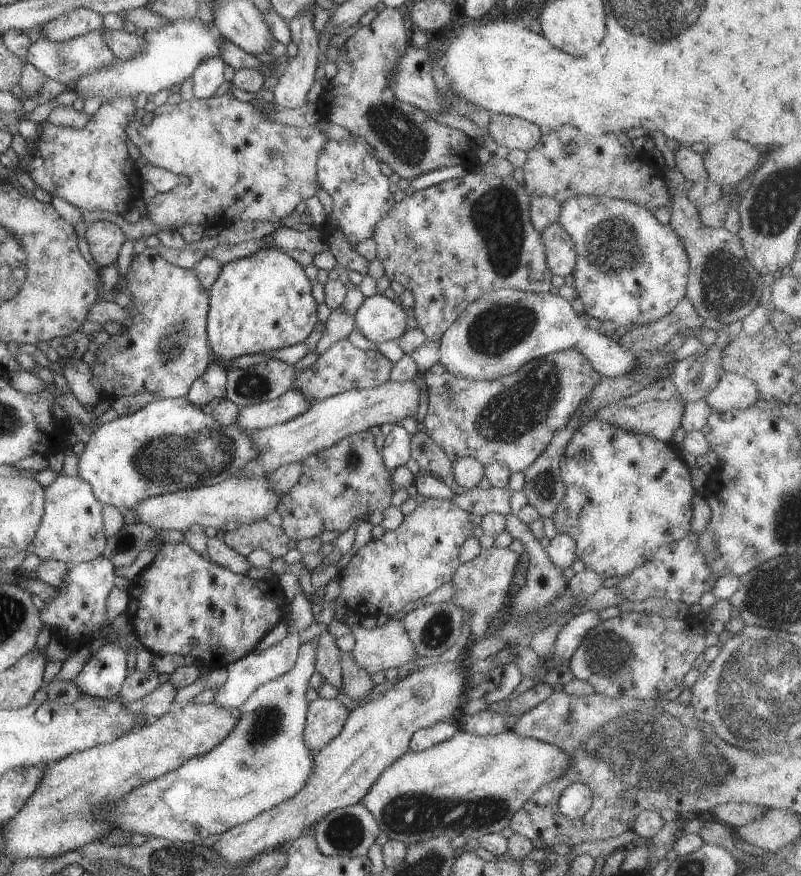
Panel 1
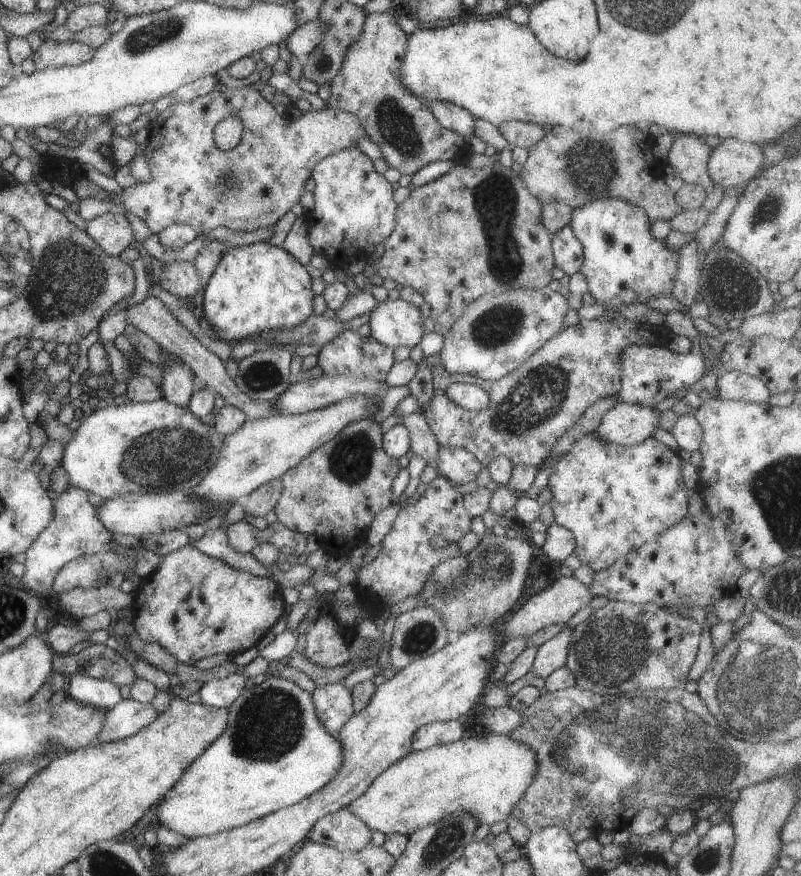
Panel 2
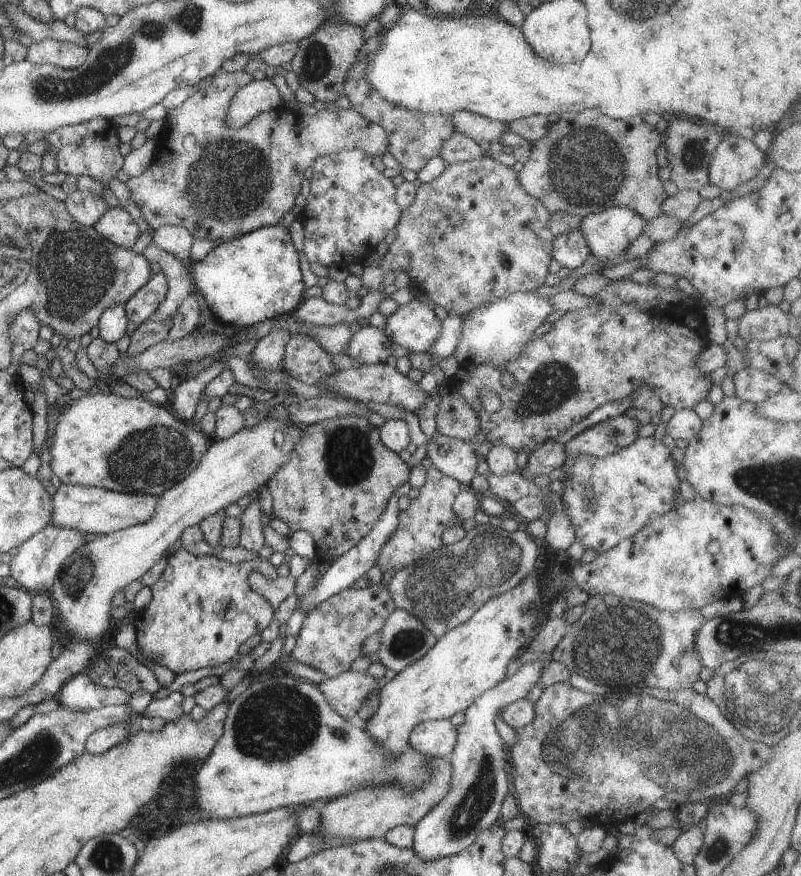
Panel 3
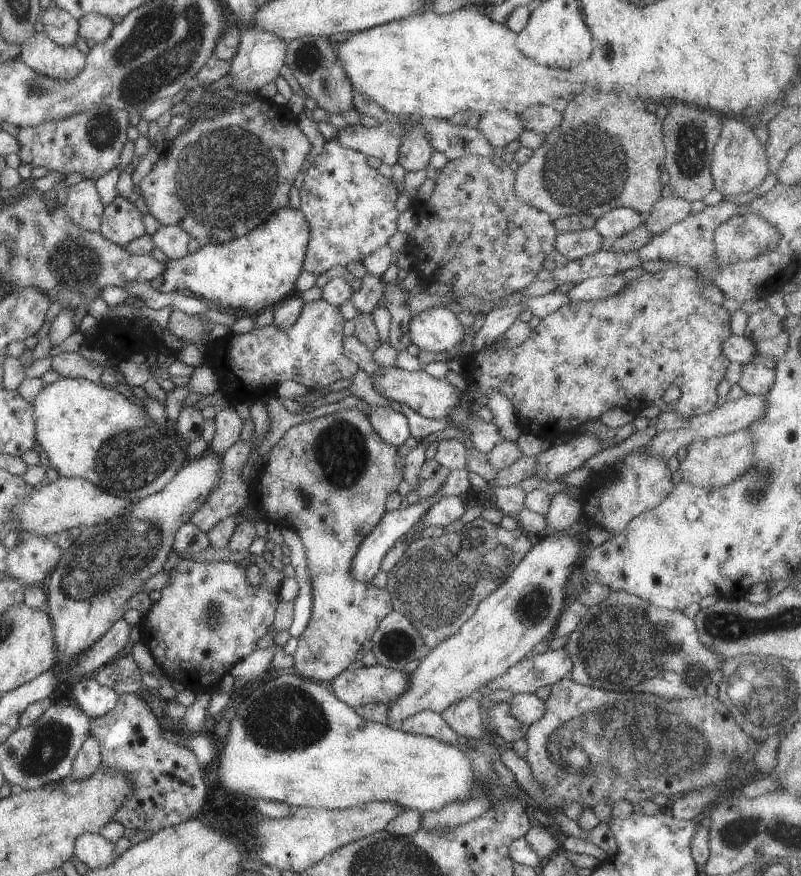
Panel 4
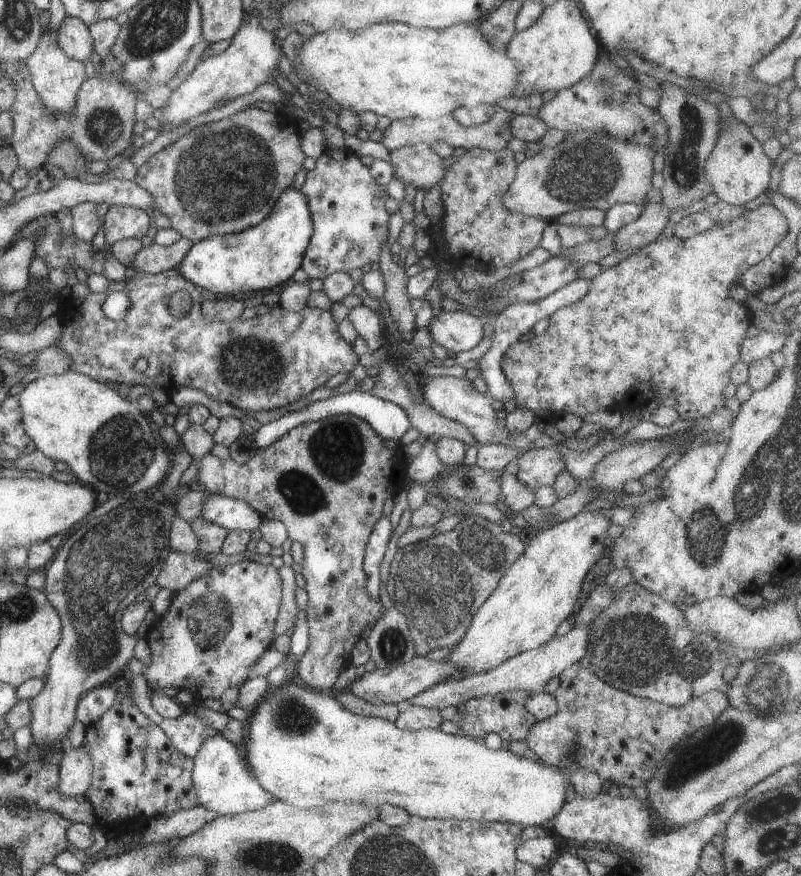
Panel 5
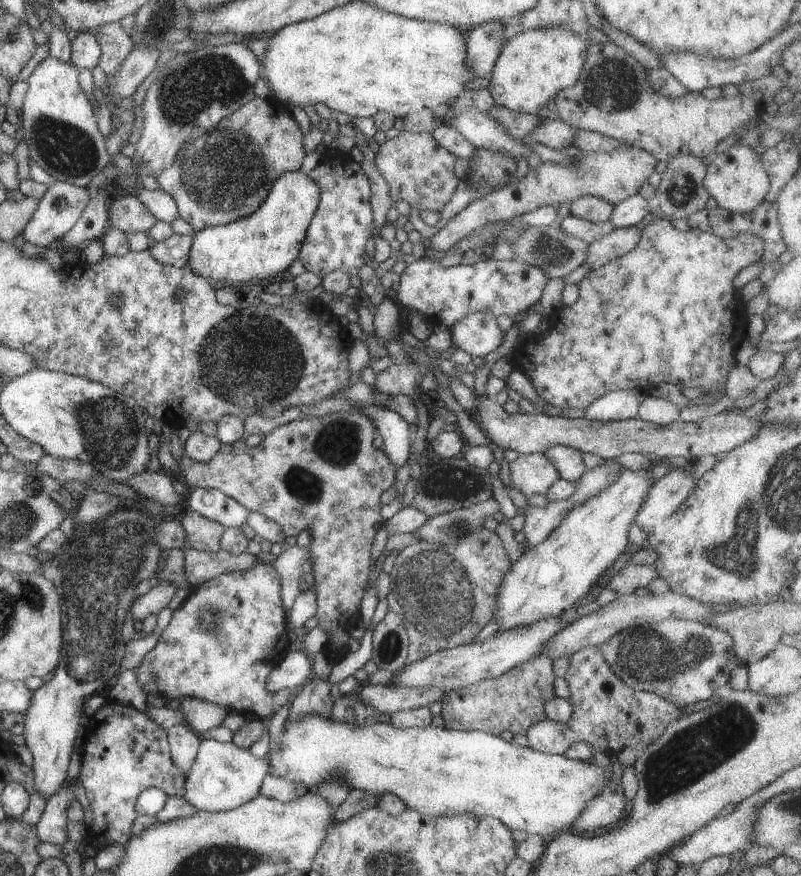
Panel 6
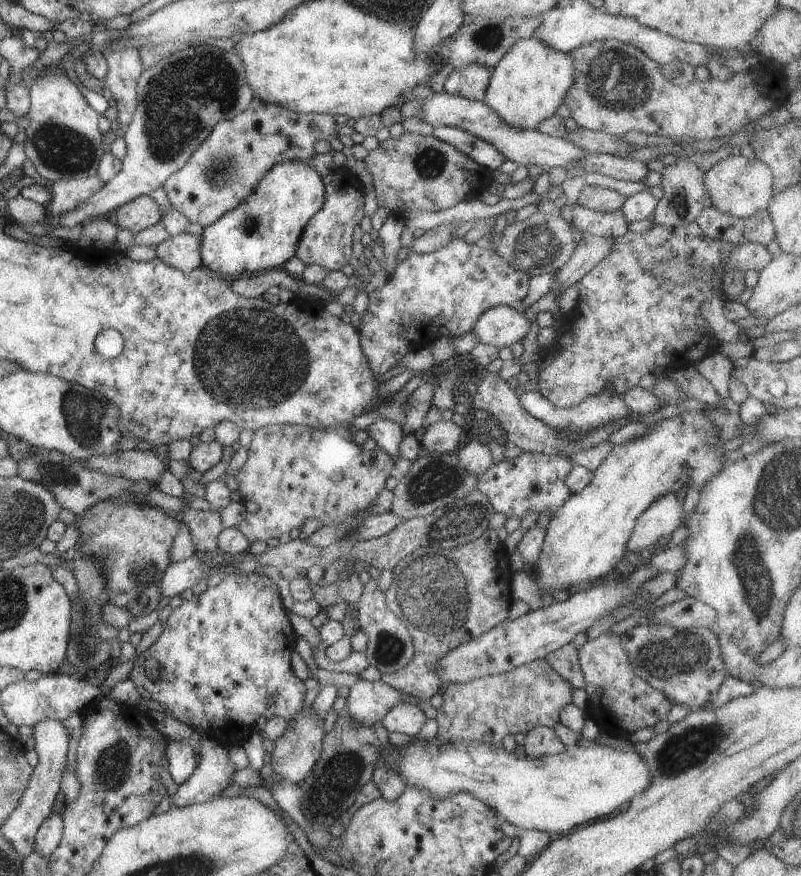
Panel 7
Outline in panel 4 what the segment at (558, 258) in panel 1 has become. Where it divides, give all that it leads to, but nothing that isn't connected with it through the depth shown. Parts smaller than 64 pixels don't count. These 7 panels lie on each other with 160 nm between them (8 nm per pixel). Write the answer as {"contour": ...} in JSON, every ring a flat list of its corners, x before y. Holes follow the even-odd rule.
{"contour":[[591,227,590,229,557,233,554,240,554,248,561,256,565,256,568,261,572,261,602,250,602,244,606,242]]}

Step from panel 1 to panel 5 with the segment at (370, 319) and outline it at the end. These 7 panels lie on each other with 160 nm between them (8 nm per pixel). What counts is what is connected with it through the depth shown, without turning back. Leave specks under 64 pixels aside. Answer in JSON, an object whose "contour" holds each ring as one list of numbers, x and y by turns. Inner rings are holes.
{"contour":[[442,309,432,316,425,328,431,340,441,346,447,354,466,351,473,348,481,340,483,320,464,311,446,311]]}

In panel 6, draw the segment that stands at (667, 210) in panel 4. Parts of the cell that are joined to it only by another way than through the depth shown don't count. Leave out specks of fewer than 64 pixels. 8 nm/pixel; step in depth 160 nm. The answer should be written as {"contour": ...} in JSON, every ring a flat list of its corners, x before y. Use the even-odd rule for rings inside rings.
{"contour":[[642,226,613,228,607,234,588,243,586,257,582,264,587,264,589,270,599,268,611,259,623,256,633,250,637,244]]}

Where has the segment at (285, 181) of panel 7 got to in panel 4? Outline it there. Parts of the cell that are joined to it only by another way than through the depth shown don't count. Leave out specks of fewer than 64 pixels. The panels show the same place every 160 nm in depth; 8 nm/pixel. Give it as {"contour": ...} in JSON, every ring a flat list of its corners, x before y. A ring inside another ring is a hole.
{"contour":[[279,209,271,213,247,234,222,243,209,243,179,260,167,259,162,273,150,286,159,292,171,292,187,288,197,296,213,300,223,308,237,308,240,314,254,315,261,308,269,308,287,298,293,290,294,282,302,272,304,250,309,238,309,227,306,218,299,210]]}

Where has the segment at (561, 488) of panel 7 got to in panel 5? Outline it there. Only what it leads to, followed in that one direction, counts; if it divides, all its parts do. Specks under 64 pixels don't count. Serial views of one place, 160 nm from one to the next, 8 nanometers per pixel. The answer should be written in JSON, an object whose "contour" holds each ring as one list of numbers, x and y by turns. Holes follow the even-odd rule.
{"contour":[[557,447,529,449,516,458,517,478,535,490,543,485,549,485,565,468,562,456]]}

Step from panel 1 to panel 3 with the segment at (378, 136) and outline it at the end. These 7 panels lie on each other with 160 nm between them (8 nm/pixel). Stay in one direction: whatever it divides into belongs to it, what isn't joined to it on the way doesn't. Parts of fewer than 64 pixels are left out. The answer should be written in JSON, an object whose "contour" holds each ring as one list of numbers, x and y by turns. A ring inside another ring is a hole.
{"contour":[[379,34,374,35,372,38,365,40,364,44,357,52,347,78,345,78,344,96,349,99,350,109,355,110,360,116,367,118,370,122,379,124,385,134,387,134,387,149,389,154,399,163,402,170,411,170,417,173,423,166,433,157,439,156,439,146,441,142,454,132,453,120,450,116,441,116,437,114,413,112,406,110,406,108,397,108,388,102,385,102,377,93,375,88,371,88,365,80,363,70,365,70,365,56,375,52,375,46,379,46,377,42]]}

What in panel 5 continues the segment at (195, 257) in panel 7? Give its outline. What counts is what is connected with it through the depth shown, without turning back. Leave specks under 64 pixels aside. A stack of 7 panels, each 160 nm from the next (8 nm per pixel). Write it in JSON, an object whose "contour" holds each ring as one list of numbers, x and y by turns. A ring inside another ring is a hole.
{"contour":[[179,237,171,246,164,247,151,243,141,247,141,250,131,259,130,266,138,271,154,275,178,266,193,243]]}

